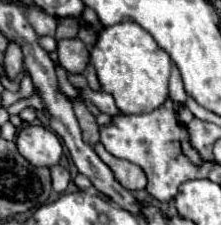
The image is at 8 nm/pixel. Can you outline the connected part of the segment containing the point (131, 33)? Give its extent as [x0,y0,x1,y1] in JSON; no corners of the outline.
[90,22,172,114]

